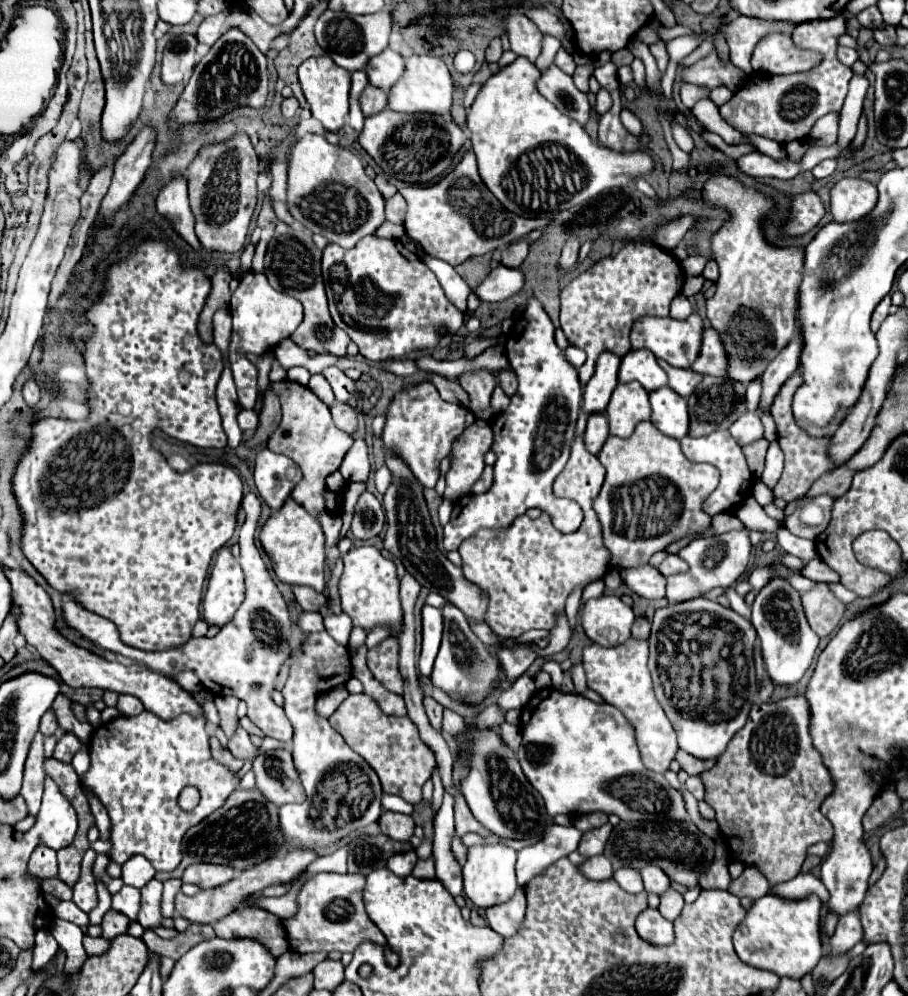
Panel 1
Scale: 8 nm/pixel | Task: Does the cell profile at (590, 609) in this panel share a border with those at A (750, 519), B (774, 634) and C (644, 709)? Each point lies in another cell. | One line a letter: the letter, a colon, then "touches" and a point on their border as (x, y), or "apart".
A: apart
B: apart
C: touches (610, 646)

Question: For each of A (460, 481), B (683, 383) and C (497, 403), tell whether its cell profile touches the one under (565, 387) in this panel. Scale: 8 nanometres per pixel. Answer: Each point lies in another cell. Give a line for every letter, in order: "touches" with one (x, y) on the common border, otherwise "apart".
A: touches (493, 434)
B: apart
C: touches (506, 407)

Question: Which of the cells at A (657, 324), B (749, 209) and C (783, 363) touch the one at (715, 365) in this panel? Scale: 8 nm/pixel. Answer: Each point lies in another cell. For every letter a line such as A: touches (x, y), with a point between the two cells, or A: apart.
A: touches (699, 348)
B: touches (723, 349)
C: apart

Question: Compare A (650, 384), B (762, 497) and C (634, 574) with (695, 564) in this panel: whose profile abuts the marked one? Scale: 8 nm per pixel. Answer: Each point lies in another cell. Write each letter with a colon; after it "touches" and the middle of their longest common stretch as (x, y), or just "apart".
A: apart
B: apart
C: touches (665, 589)

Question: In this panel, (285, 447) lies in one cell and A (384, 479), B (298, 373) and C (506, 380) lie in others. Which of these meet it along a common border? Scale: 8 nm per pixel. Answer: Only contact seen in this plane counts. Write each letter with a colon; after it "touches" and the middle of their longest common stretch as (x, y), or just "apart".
A: apart
B: touches (296, 382)
C: apart

